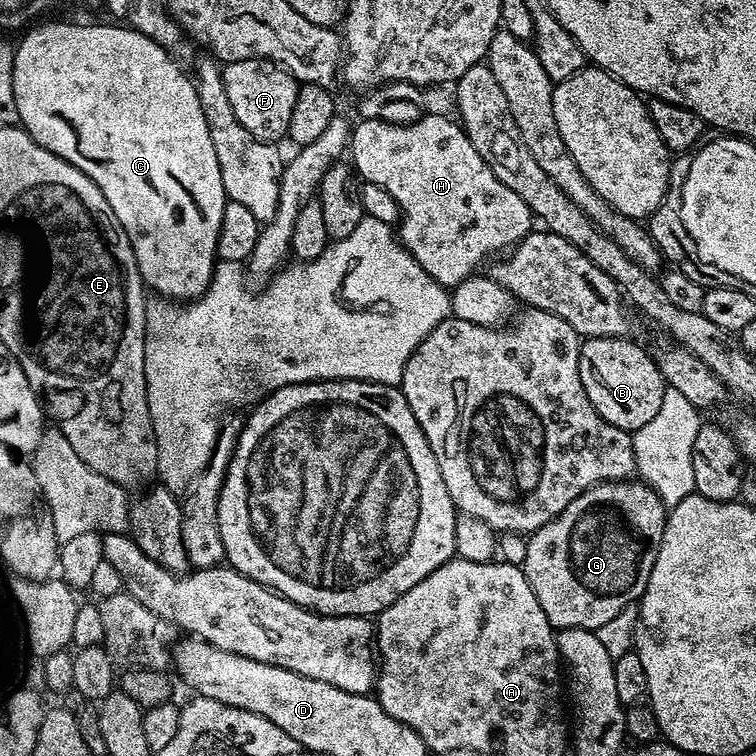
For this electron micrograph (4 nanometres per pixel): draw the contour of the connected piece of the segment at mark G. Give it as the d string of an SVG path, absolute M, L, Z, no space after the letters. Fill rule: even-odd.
M636 478L605 480L586 489L582 494L578 494L578 498L574 498L574 502L570 502L570 506L566 506L566 510L562 510L562 514L558 514L550 522L546 522L546 526L542 526L537 532L531 533L527 537L528 545L524 548L524 560L522 559L524 577L530 582L534 594L542 606L542 614L546 614L553 629L591 628L597 630L605 626L606 622L614 618L616 614L621 614L626 607L635 605L639 601L640 595L646 590L646 582L650 582L650 570L654 570L654 558L658 554L658 546L662 542L662 534L664 533L665 515L666 505L649 484Z

